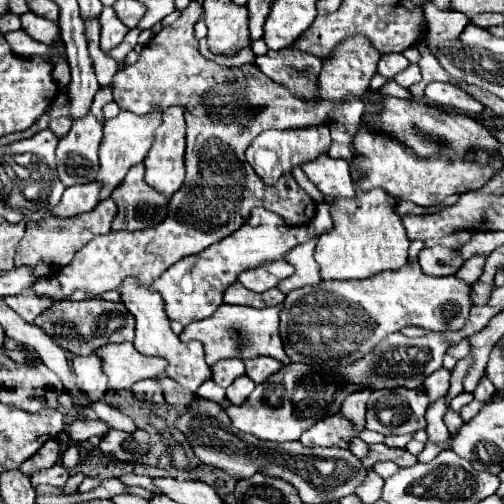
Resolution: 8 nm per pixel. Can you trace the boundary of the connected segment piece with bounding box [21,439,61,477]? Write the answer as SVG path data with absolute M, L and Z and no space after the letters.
M49 439L31 459L27 459L23 465L21 465L21 471L31 477L35 471L41 471L41 469L49 469L53 467L57 461L59 461L59 455L61 455L61 447L55 439Z

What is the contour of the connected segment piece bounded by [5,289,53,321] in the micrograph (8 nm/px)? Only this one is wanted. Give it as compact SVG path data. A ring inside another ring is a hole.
M27 289L19 295L13 297L5 297L5 303L17 311L25 321L33 321L37 315L41 315L47 307L51 307L51 299L49 297L39 297L33 293L33 289Z

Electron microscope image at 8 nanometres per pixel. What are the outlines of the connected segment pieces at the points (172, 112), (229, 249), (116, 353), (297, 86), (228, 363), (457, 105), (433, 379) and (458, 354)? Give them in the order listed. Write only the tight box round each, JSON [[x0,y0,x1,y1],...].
[[145,107,185,197],[151,203,333,325],[97,343,167,391],[257,49,323,97],[211,359,245,387],[425,81,485,115],[423,369,451,401],[447,337,469,359]]

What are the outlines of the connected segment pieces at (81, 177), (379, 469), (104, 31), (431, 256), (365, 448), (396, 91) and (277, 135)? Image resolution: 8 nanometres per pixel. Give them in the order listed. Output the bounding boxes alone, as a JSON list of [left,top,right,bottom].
[[57,113,103,187],[373,461,397,479],[99,7,129,51],[419,247,465,277],[349,437,369,459],[381,81,411,99],[247,125,331,185]]

